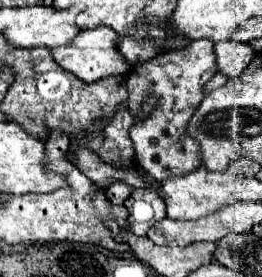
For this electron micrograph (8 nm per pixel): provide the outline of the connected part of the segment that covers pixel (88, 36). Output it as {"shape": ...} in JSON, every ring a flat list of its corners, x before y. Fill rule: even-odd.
{"shape":[[98,26,94,30,82,30,70,44,52,48,52,58,58,66,62,66,66,72,74,74,78,80,82,80,86,84,92,84,104,76,126,74,130,70,130,66,116,48,118,38,120,36,112,28,106,28,106,26]]}

